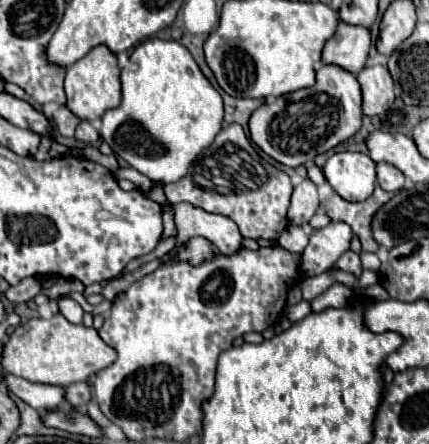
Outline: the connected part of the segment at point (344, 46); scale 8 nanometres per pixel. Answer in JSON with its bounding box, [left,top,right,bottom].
[321,20,371,74]

